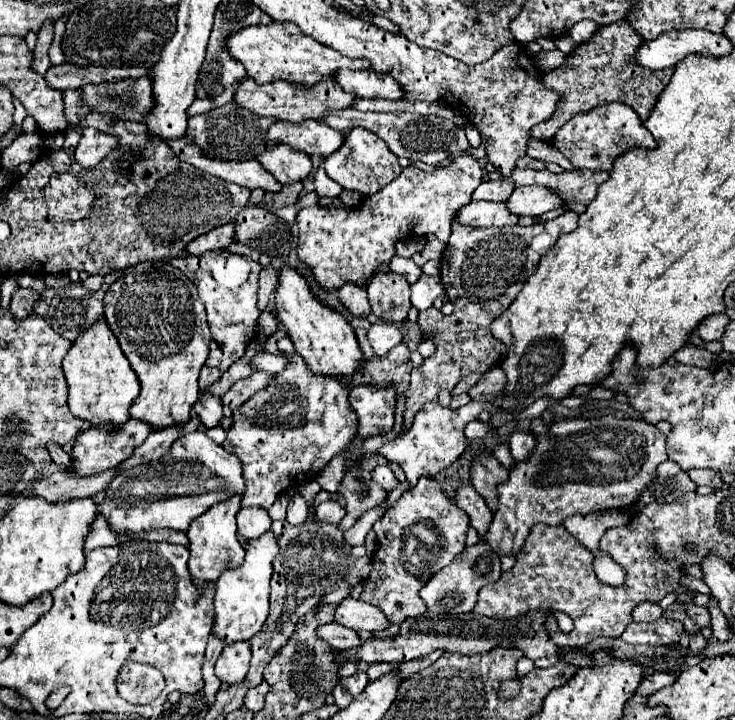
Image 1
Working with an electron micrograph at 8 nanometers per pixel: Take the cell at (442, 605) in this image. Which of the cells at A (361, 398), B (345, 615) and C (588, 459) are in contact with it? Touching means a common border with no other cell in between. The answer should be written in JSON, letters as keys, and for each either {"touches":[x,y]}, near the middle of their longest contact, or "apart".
{"A":"apart","B":"apart","C":{"touches":[491,546]}}

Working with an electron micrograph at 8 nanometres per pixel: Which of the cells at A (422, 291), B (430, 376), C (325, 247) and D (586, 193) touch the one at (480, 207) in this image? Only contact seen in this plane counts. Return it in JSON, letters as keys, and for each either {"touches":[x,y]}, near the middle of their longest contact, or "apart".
{"A":"apart","B":{"touches":[483,227]},"C":{"touches":[457,210]},"D":"apart"}

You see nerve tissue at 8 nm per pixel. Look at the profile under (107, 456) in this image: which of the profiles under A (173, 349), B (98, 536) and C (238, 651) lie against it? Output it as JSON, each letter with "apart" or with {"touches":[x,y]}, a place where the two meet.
{"A":{"touches":[144,421]},"B":"apart","C":"apart"}

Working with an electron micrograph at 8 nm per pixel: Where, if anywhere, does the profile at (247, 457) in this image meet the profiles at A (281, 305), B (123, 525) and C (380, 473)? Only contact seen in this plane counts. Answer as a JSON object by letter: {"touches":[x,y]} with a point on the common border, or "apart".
{"A":{"touches":[319,374]},"B":{"touches":[241,465]},"C":"apart"}

